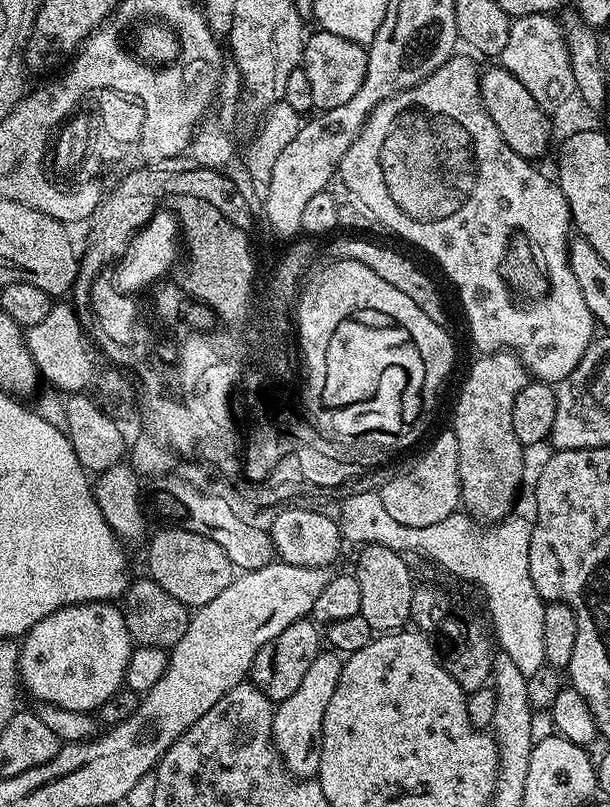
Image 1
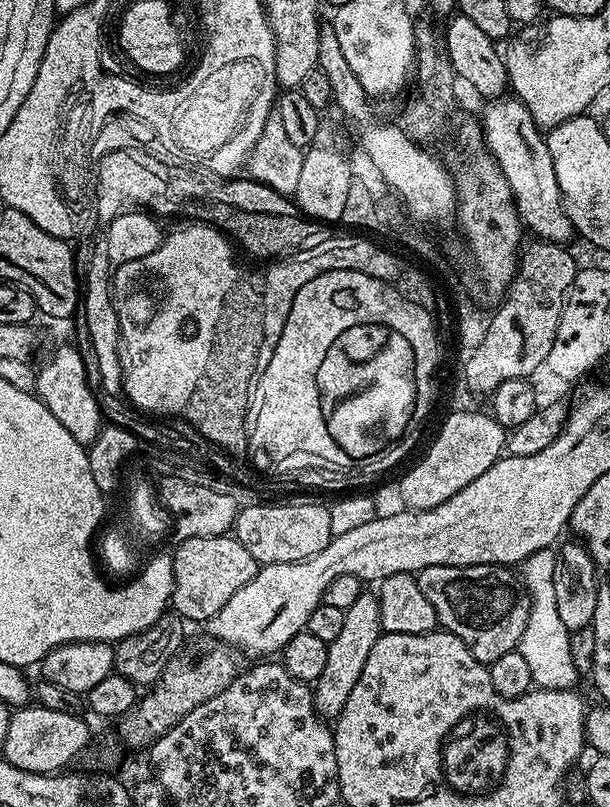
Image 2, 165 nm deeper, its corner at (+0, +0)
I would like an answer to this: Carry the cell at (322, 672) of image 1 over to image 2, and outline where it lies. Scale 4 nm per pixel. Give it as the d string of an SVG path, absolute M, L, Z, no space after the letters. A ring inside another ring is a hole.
M368 590L361 591L359 598L344 611L342 630L338 638L328 642L326 667L314 682L312 701L316 706L317 716L325 721L335 721L342 714L342 706L346 706L346 698L350 698L350 690L354 690L362 675L362 666L366 666L366 658L370 658L370 650L374 650L374 642L382 635L379 618L379 598Z

